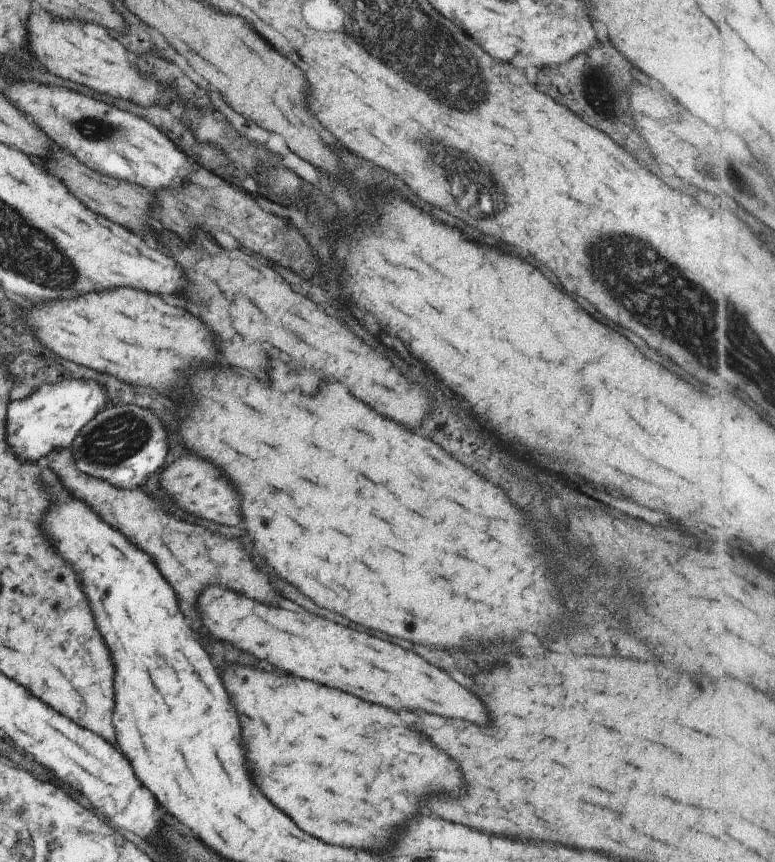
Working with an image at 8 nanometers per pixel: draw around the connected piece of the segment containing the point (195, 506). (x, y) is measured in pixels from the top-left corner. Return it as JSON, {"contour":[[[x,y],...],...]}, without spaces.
{"contour":[[[195,456],[177,458],[161,470],[159,486],[165,494],[169,494],[169,498],[173,500],[175,506],[177,506],[177,492],[179,492],[179,508],[185,510],[187,514],[203,518],[203,520],[211,520],[211,522],[223,524],[223,526],[237,526],[239,514],[233,514],[233,510],[231,510],[231,502],[233,502],[235,494],[231,492],[229,484],[219,474],[215,474],[215,470],[209,462],[199,460]]]}

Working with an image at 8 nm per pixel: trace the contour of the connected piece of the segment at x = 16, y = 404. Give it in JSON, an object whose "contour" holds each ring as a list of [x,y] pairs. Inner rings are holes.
{"contour":[[[63,380],[57,384],[43,384],[37,392],[9,402],[5,414],[5,442],[15,456],[27,462],[35,462],[51,450],[67,448],[77,430],[81,430],[81,426],[93,418],[97,408],[105,404],[105,398],[103,388],[95,382]]]}

